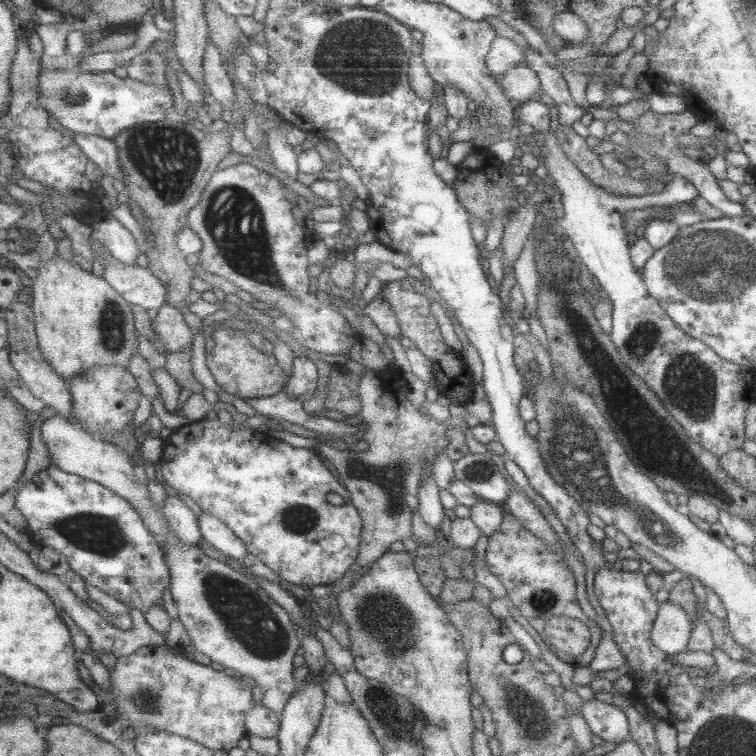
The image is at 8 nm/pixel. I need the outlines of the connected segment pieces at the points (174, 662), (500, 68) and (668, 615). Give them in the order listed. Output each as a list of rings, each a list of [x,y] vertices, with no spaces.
[[[168,644],[149,645],[140,648],[135,654],[117,659],[115,669],[110,673],[113,696],[120,706],[120,714],[134,725],[146,724],[160,730],[168,730],[178,736],[186,736],[212,750],[232,750],[240,746],[244,738],[250,737],[248,713],[261,703],[260,692],[256,685],[237,673],[229,674],[216,667],[194,662],[180,651],[176,654]]]
[[[497,38],[492,42],[491,50],[486,56],[486,65],[492,76],[501,80],[501,77],[516,68],[518,65],[524,63],[525,54],[516,42],[508,38]]]
[[[669,600],[659,604],[659,611],[652,625],[651,640],[666,655],[685,652],[692,632],[688,612]]]

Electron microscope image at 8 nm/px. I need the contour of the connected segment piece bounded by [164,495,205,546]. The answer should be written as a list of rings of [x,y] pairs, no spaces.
[[[168,496],[164,514],[166,514],[167,520],[171,522],[174,533],[177,534],[179,540],[199,546],[205,539],[200,517],[196,516],[196,512],[182,498]]]

